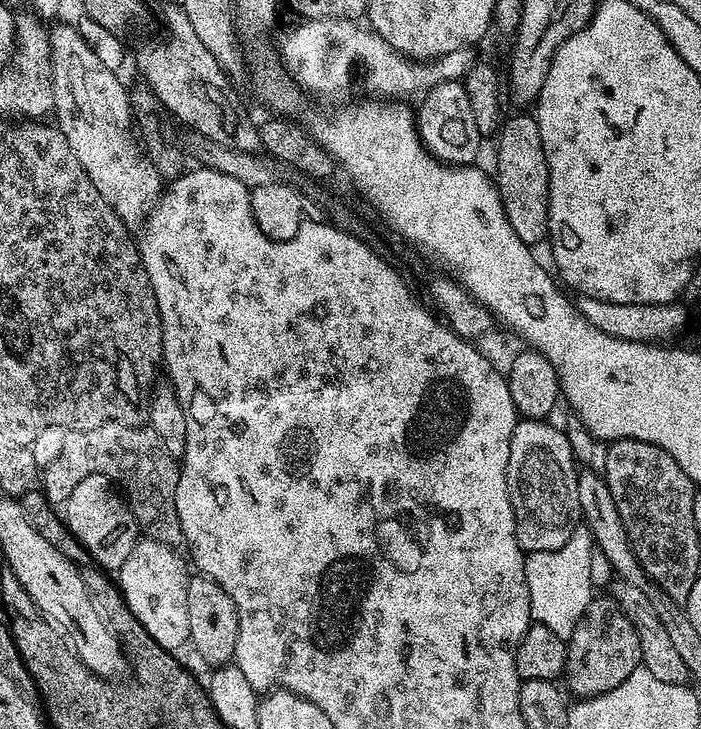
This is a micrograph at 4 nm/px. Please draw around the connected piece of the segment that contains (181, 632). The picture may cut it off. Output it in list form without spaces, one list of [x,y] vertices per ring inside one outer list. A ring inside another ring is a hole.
[[[140,538],[137,539],[134,550],[130,550],[130,558],[126,558],[126,562],[118,570],[118,587],[134,618],[138,618],[138,622],[142,622],[146,630],[150,630],[150,638],[154,638],[158,646],[169,650],[189,641],[190,614],[186,604],[186,590],[190,568],[186,560],[184,565],[180,554],[167,544]]]

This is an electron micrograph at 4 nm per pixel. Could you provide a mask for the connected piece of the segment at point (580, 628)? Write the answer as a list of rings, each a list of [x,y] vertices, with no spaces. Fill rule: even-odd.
[[[593,598],[566,641],[568,656],[563,675],[568,678],[567,691],[572,691],[576,698],[601,696],[622,686],[622,682],[626,682],[642,664],[638,630],[634,630],[630,618],[626,618],[615,598]]]

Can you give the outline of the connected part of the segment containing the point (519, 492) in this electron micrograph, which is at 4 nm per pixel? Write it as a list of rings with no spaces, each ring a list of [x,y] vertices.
[[[517,419],[514,434],[510,434],[510,462],[508,463],[508,493],[514,506],[516,537],[525,554],[536,551],[554,551],[566,545],[576,528],[581,527],[582,517],[578,500],[578,465],[572,454],[567,435],[560,432],[547,419]]]

